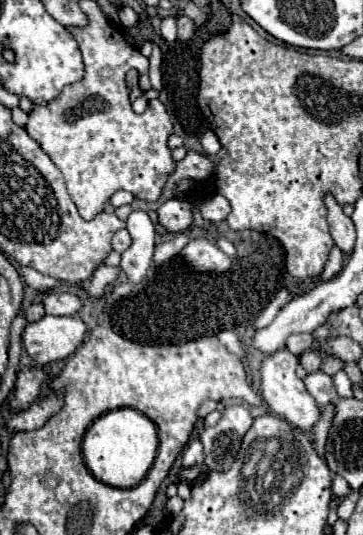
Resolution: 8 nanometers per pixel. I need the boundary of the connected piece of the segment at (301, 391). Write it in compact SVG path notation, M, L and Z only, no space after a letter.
M279 350L279 352L271 354L269 358L265 358L261 362L261 396L273 414L277 414L279 418L285 418L295 428L311 430L311 426L319 420L321 412L319 412L315 400L311 398L311 394L305 390L303 380L299 380L295 376L297 364L299 364L299 358L295 354L291 354L289 350Z

